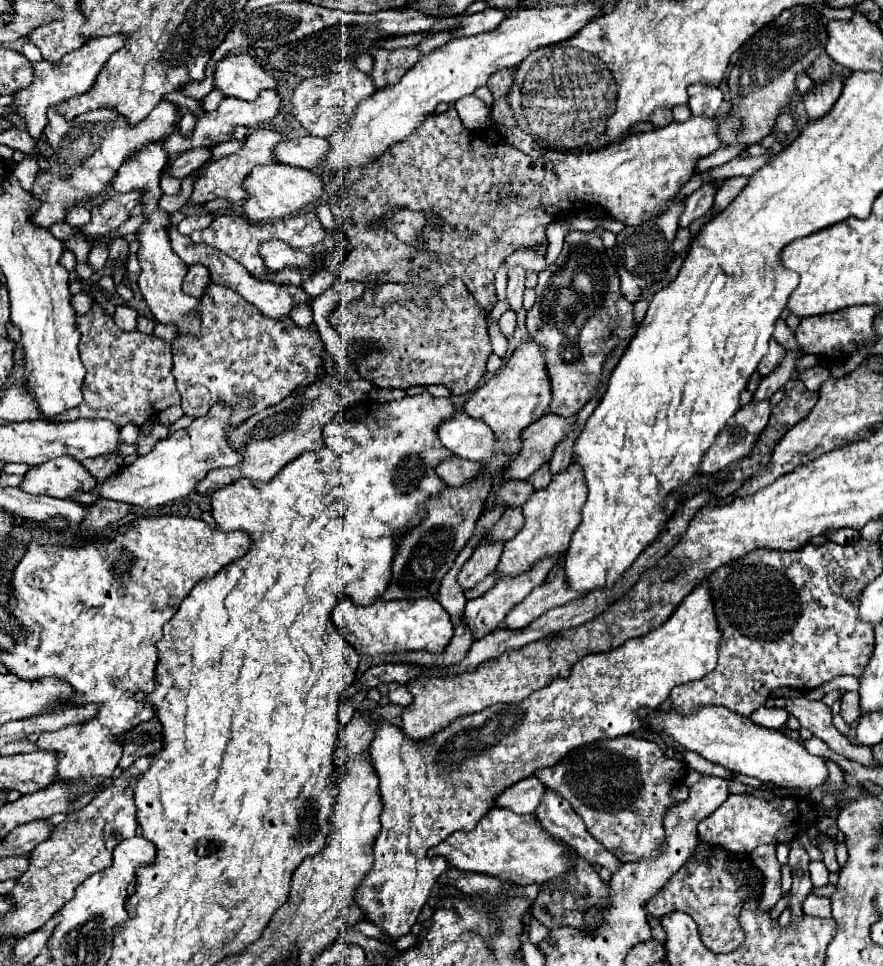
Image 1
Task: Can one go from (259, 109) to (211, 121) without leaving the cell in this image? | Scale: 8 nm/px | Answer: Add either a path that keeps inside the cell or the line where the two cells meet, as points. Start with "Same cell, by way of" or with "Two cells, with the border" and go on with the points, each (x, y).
Same cell, by way of (257, 114), (218, 125)

